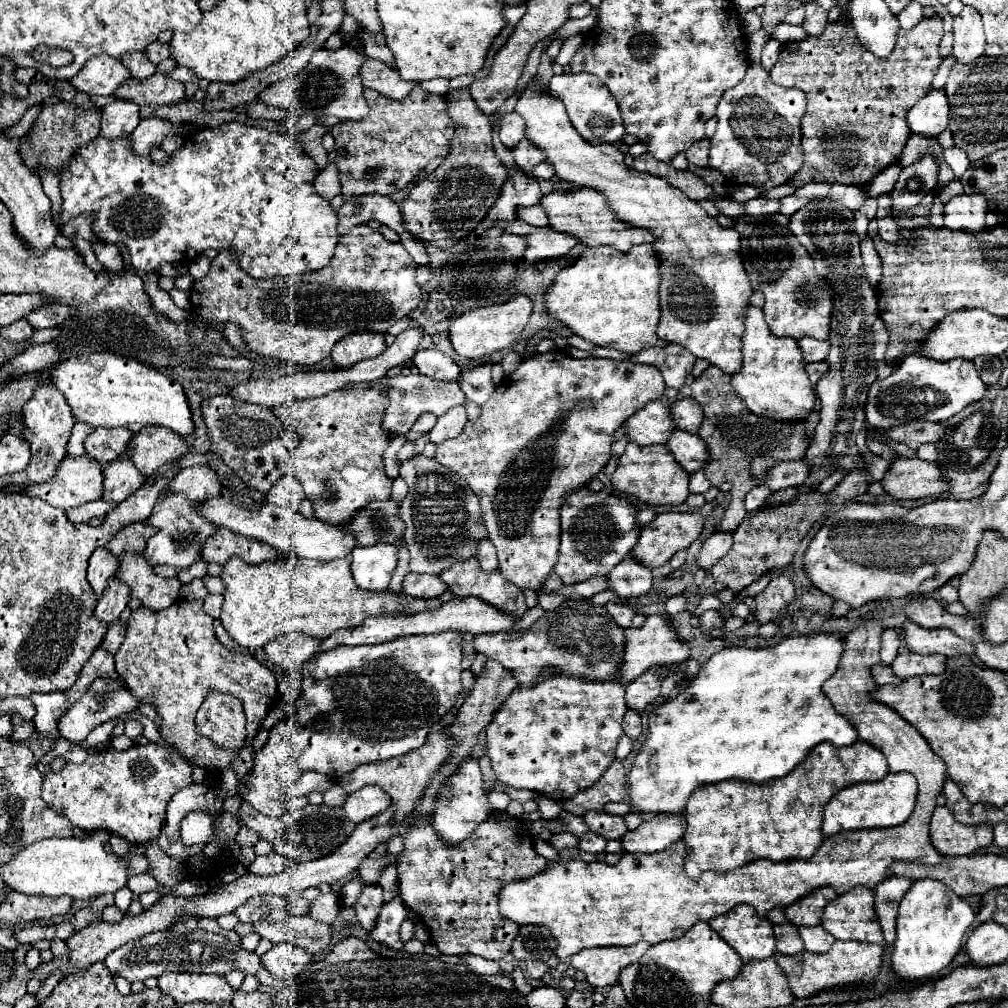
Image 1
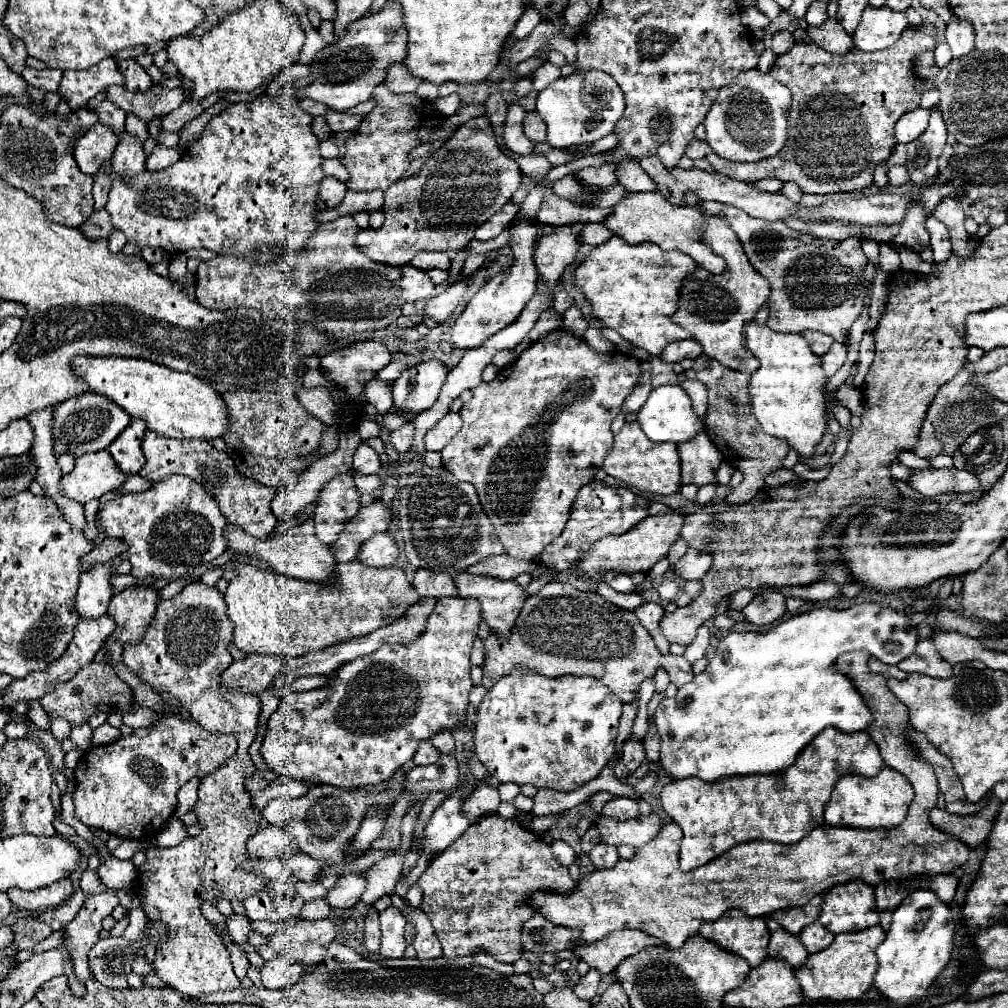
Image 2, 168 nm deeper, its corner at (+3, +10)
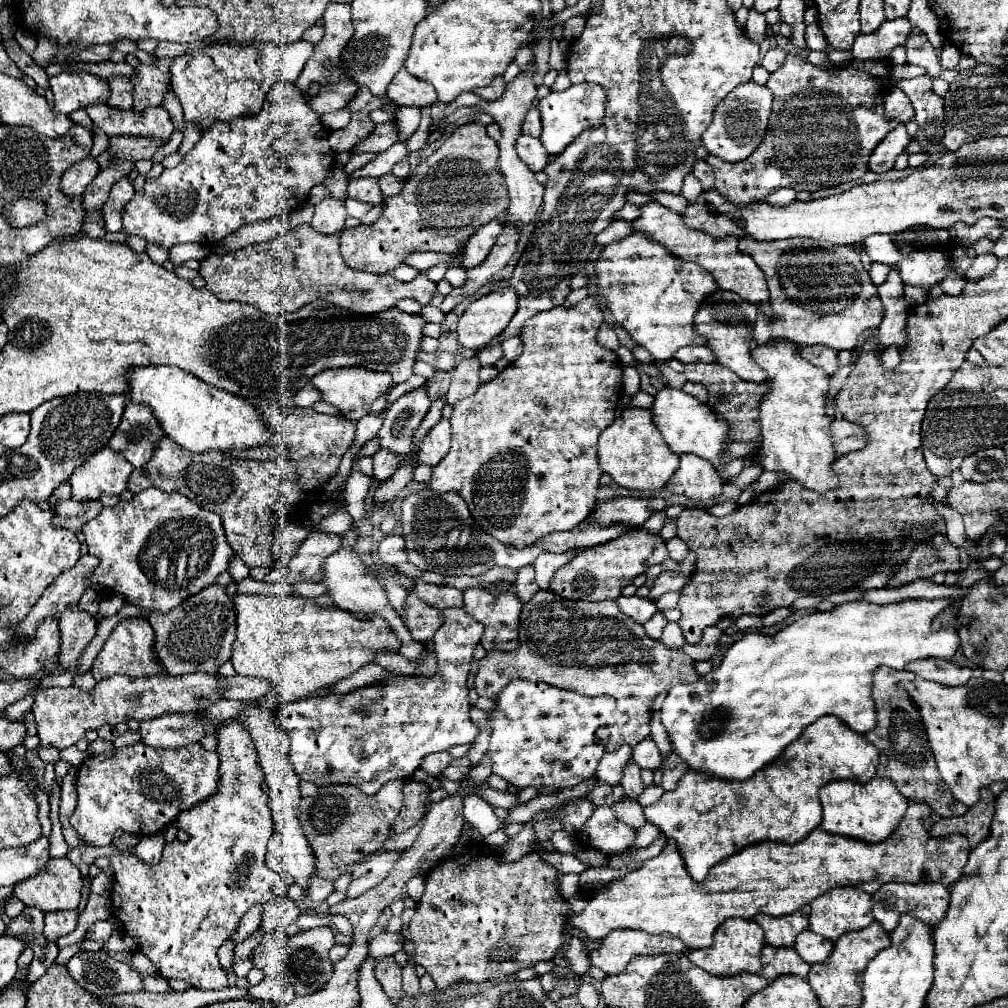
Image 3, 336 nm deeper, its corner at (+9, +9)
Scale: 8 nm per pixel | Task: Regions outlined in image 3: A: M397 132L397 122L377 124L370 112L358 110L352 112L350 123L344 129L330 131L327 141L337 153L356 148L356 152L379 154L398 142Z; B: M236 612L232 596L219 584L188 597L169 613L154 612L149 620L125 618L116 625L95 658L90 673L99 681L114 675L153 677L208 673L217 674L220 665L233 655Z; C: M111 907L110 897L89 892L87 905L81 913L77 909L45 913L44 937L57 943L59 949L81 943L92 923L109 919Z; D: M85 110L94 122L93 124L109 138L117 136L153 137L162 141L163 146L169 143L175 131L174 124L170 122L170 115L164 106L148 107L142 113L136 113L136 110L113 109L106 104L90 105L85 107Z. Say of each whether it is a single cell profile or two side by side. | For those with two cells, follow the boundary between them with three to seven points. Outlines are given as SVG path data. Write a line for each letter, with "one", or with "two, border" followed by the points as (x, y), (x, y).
A: two, border (377, 124), (371, 133), (365, 136), (355, 147)
B: two, border (149, 620), (148, 622), (154, 632), (153, 650), (167, 675)
C: two, border (79, 913), (74, 929), (62, 935), (57, 942)
D: one

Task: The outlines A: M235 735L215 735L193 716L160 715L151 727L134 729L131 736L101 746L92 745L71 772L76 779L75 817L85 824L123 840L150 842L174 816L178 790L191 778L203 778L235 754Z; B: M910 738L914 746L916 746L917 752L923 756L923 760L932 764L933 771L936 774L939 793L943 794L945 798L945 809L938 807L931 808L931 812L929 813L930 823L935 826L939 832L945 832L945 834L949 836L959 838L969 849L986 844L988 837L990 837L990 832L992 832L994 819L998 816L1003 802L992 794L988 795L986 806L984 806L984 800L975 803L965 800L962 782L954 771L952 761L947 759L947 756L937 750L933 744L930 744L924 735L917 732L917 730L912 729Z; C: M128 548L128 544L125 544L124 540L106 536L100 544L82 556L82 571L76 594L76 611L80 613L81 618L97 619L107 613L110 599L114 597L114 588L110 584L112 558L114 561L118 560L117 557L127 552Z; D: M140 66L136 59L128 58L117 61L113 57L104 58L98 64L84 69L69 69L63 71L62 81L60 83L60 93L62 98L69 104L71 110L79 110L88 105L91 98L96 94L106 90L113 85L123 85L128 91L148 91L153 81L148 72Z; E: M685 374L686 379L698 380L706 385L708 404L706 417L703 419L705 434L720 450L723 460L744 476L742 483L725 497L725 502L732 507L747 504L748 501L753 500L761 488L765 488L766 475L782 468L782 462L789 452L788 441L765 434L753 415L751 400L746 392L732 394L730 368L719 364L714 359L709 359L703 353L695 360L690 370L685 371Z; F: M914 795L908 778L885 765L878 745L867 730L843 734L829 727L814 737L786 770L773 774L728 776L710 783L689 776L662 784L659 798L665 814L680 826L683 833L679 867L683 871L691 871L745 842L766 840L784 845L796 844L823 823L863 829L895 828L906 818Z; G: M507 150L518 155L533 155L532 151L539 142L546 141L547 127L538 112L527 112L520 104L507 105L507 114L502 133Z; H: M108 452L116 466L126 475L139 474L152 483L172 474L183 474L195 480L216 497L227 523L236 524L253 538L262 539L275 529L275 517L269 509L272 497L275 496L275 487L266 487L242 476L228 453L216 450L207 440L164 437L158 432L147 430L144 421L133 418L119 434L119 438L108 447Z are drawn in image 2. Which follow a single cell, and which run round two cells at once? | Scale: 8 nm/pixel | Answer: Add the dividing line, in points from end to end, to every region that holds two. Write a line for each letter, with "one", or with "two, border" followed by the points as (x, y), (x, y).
A: one
B: two, border (984, 806), (976, 813), (968, 815), (951, 813), (945, 809)
C: two, border (111, 564), (108, 562), (98, 562), (82, 570)
D: two, border (117, 61), (116, 67), (123, 76), (123, 85)
E: one
F: two, border (885, 765), (872, 776), (858, 773), (842, 775), (823, 806), (825, 822)
G: two, border (527, 112), (523, 117), (522, 131), (534, 145)
H: two, border (146, 428), (140, 445), (145, 461), (139, 469), (139, 473)

